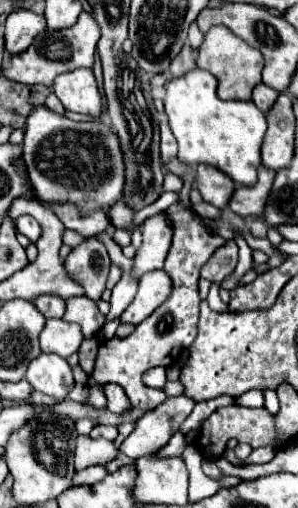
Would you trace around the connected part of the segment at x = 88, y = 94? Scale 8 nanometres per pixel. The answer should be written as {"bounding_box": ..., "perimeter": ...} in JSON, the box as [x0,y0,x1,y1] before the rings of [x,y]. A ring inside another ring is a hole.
{"bounding_box":[52,69,102,117],"perimeter":[[[76,69],[58,75],[52,85],[52,91],[70,111],[86,113],[92,117],[102,115],[102,95],[92,69]]]}

